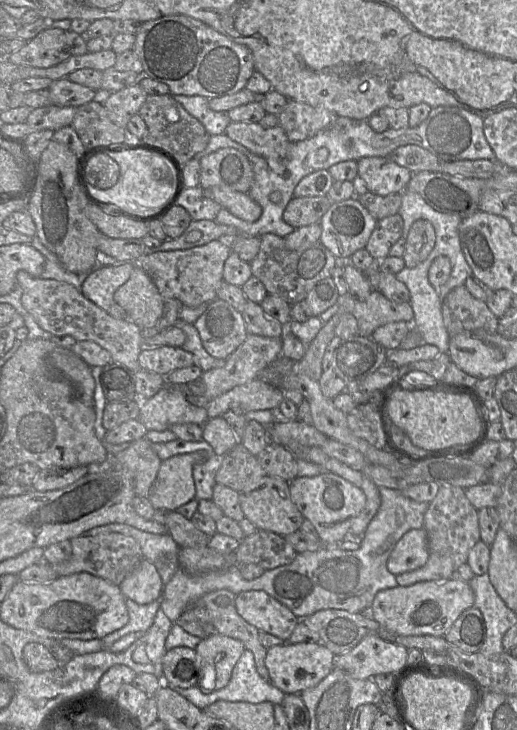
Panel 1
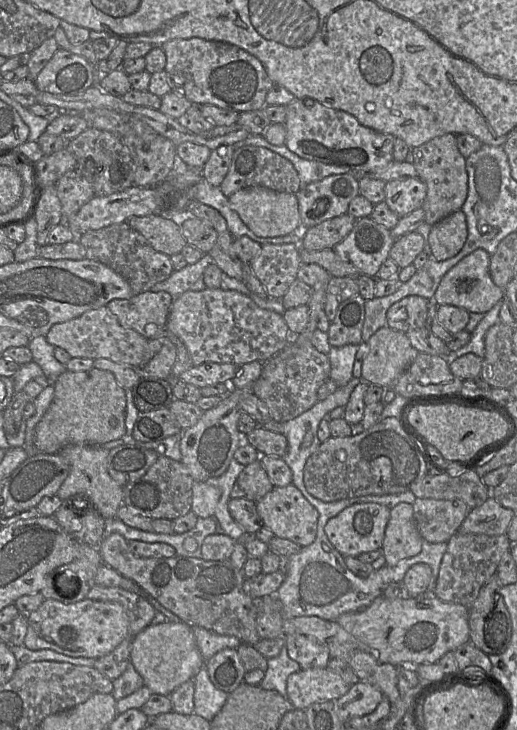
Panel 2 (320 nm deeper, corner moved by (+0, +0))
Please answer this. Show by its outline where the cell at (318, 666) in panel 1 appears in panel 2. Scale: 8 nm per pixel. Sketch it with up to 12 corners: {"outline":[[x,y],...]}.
{"outline":[[329,667],[288,677],[295,709],[336,701],[350,686]]}

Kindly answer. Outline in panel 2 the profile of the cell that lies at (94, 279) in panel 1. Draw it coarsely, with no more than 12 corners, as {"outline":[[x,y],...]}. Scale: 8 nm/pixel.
{"outline":[[144,291],[106,307],[151,340],[165,335],[174,297]]}

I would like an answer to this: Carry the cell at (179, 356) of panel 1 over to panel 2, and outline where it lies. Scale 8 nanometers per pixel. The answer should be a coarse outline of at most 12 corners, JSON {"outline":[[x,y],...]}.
{"outline":[[205,362],[180,374],[197,387],[230,385],[238,366]]}

